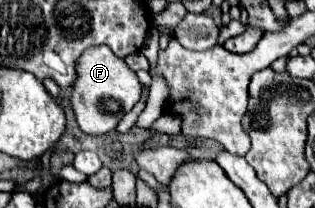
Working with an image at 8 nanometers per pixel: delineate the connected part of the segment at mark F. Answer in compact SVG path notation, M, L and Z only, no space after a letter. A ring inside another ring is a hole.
M94 46L88 48L80 58L78 58L78 80L74 82L74 90L70 96L70 106L72 112L76 116L78 126L82 128L82 132L86 134L108 134L116 128L116 124L120 122L120 118L132 110L132 106L140 100L142 94L142 86L136 78L136 72L132 72L126 62L122 58L118 58L110 48L106 46ZM106 98L112 98L118 102L120 110L118 114L108 114L102 110L102 104Z

